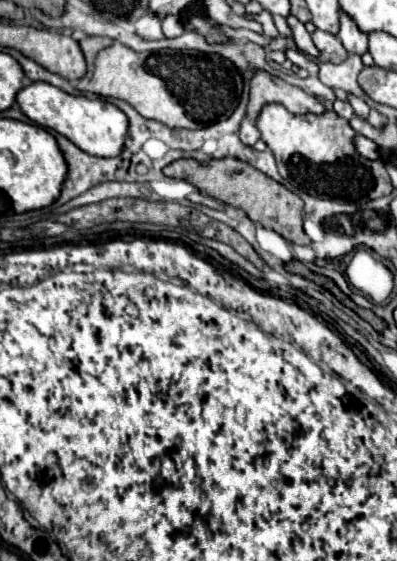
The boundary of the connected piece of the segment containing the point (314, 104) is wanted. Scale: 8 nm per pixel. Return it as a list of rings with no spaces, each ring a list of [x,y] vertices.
[[[258,72],[250,82],[250,104],[248,104],[248,118],[256,122],[260,110],[266,104],[282,104],[294,114],[324,114],[326,108],[314,96],[306,94],[304,90],[268,74]]]

